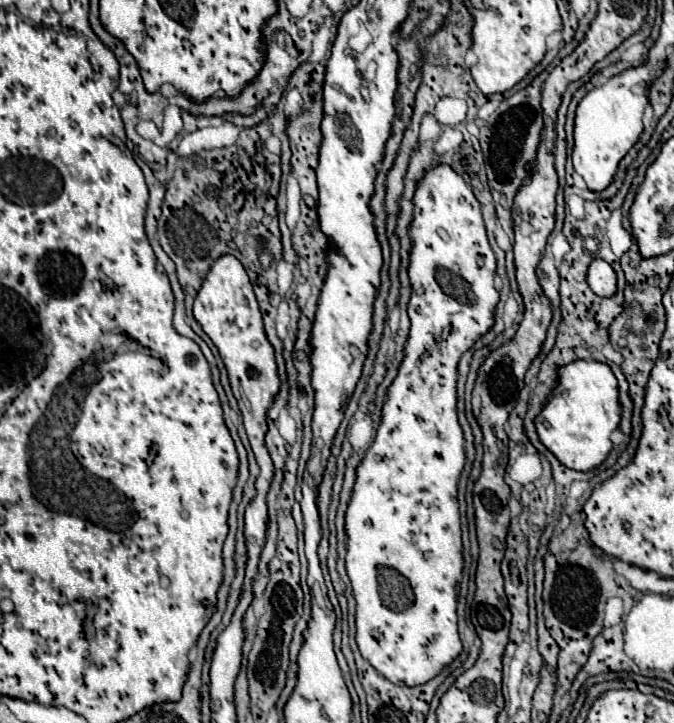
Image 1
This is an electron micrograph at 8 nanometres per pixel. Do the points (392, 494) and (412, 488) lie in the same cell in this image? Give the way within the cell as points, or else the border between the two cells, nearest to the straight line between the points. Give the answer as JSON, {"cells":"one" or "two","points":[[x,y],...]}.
{"cells":"one","points":[[409,501]]}

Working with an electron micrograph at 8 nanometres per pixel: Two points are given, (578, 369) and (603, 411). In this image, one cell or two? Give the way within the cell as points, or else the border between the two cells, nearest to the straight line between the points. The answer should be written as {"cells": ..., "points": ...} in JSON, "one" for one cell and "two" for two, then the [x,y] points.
{"cells":"one","points":[[584,393]]}

